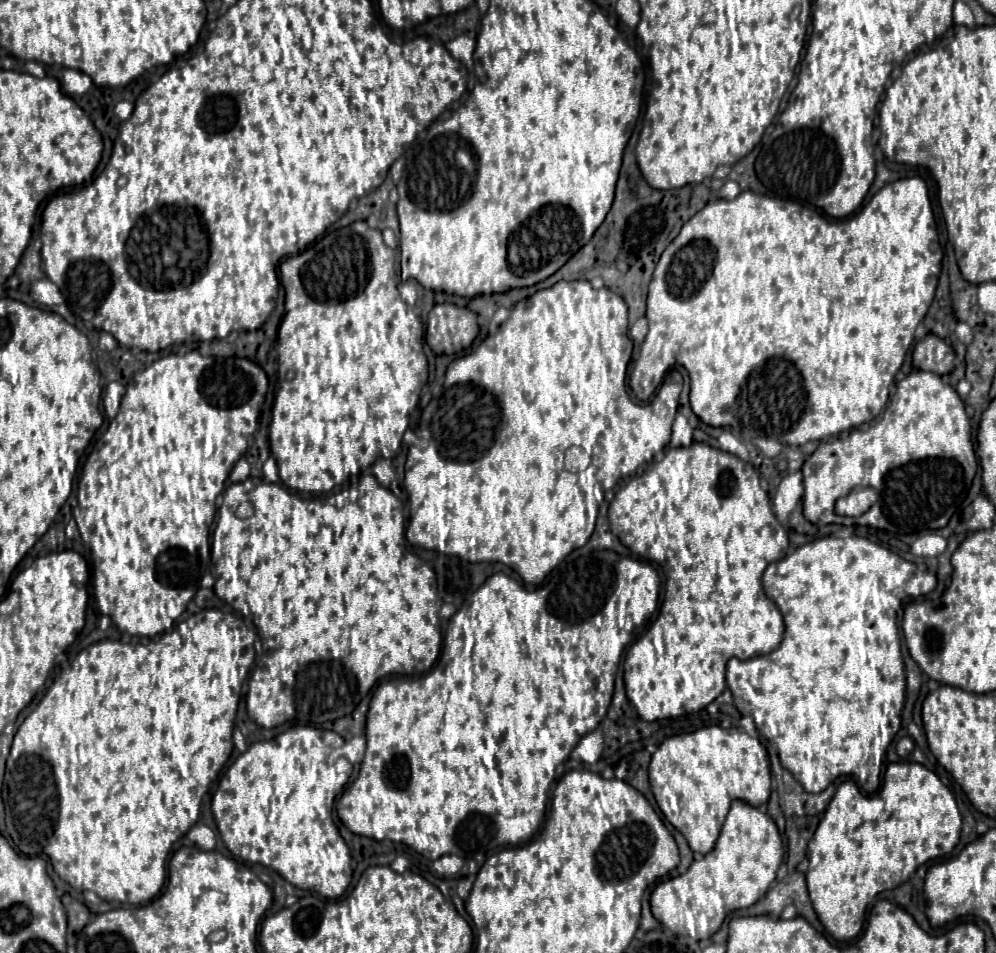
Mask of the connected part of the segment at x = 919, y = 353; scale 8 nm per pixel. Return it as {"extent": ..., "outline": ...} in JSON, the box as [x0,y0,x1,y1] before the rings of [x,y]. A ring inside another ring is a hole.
{"extent":[912,334,954,374],"outline":[[[928,334],[920,340],[912,352],[914,368],[934,372],[934,374],[950,374],[954,370],[954,350],[942,338]]]}

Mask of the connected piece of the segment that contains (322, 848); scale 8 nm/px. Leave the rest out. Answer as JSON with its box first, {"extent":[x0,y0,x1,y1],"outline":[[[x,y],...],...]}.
{"extent":[212,726,352,900],"outline":[[[292,726],[270,742],[254,742],[240,754],[212,798],[218,832],[234,856],[274,868],[296,888],[314,890],[330,900],[338,900],[352,878],[350,850],[332,822],[334,800],[352,774],[346,758],[328,762],[332,750],[342,744],[337,733]]]}

